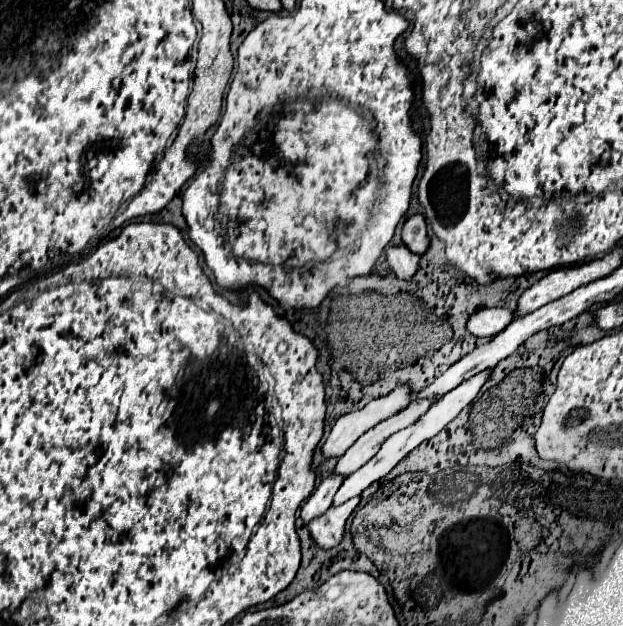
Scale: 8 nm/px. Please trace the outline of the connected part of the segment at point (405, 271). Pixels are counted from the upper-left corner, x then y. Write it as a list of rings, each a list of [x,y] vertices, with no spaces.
[[[406,244],[388,246],[386,258],[388,258],[388,262],[390,262],[392,272],[394,272],[398,278],[408,280],[408,278],[414,276],[414,272],[418,270],[418,260],[420,260],[420,256],[416,256],[414,252],[410,252],[410,248],[406,248]]]

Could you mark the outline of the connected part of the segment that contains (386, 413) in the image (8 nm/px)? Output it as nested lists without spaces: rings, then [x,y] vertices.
[[[400,384],[392,392],[368,402],[364,408],[352,410],[348,414],[340,416],[322,446],[322,456],[324,458],[340,458],[366,430],[370,430],[378,422],[408,408],[412,394],[414,392],[412,392],[410,384]]]

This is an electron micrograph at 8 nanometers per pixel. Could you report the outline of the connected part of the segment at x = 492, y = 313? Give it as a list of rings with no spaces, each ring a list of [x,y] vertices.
[[[480,308],[474,312],[468,322],[466,330],[474,336],[494,336],[502,332],[512,322],[512,310],[506,308]]]

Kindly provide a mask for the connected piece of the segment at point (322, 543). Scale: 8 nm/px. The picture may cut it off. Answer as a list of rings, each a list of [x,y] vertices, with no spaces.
[[[350,498],[342,506],[332,506],[324,516],[314,518],[308,524],[310,536],[316,542],[316,546],[320,546],[322,550],[330,550],[342,542],[346,520],[350,518],[350,514],[358,506],[358,502],[360,502],[360,498]]]

